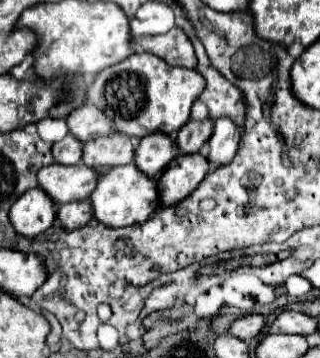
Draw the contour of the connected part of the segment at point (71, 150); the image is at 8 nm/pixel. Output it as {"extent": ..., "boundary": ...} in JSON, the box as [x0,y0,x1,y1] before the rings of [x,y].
{"extent":[51,135,83,165],"boundary":[[[67,135],[65,139],[61,139],[59,143],[53,145],[51,153],[53,153],[55,163],[59,163],[59,165],[77,165],[83,155],[81,149],[83,149],[81,143],[73,135]]]}

